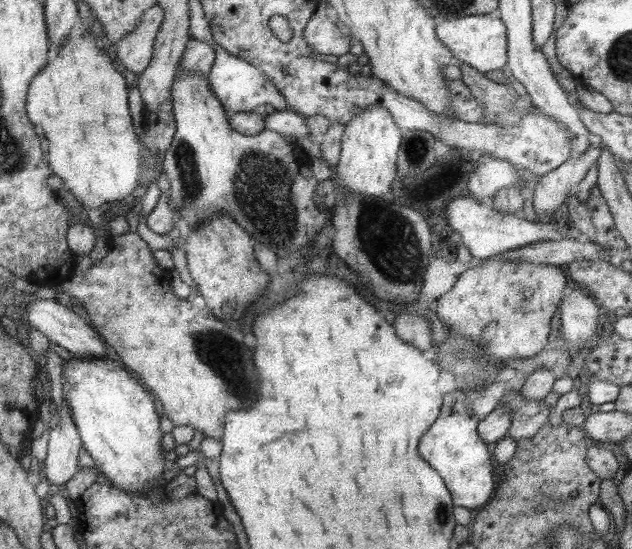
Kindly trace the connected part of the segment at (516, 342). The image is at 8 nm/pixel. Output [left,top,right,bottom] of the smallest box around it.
[436,257,567,360]

